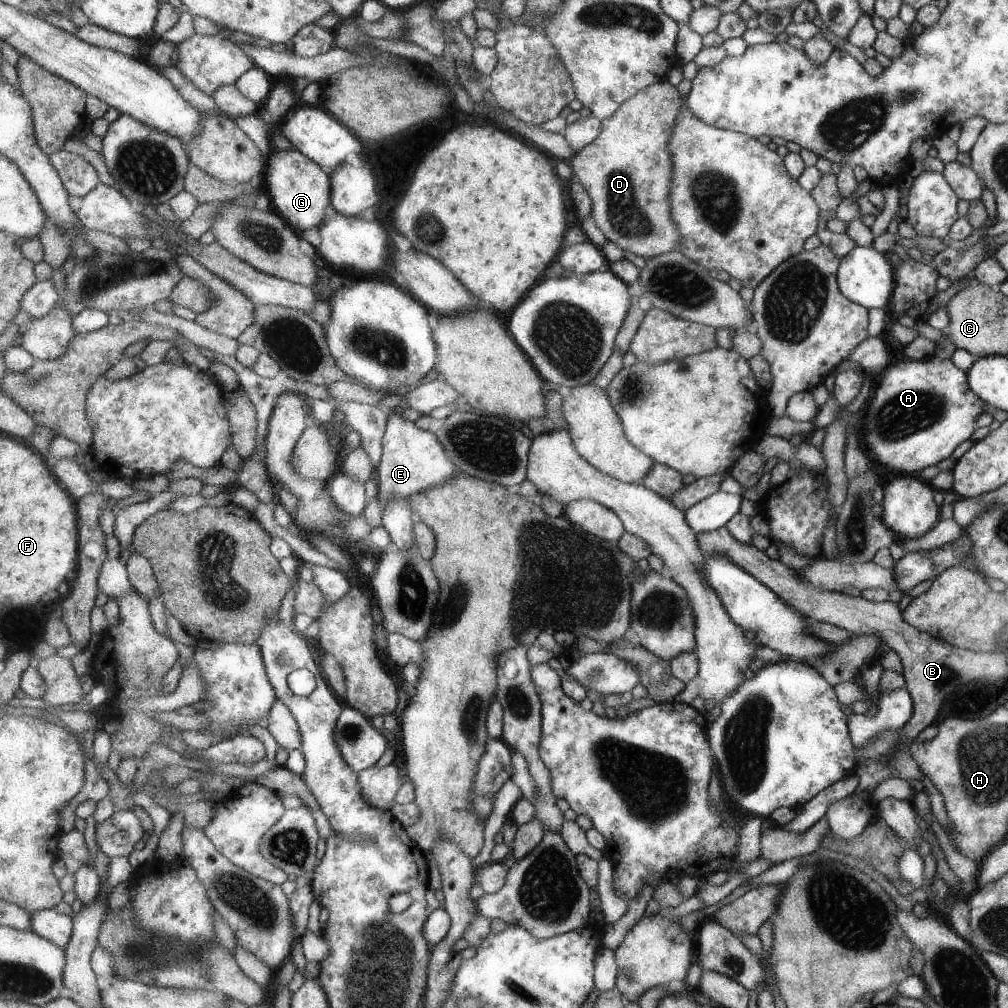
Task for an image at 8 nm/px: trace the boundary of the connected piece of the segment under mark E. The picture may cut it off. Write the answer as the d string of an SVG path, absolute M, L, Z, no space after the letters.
M401 410L389 415L387 428L383 439L384 453L377 473L377 498L383 510L393 498L407 499L413 493L423 491L435 485L445 484L454 479L462 471L449 460L444 446L435 433L435 427L422 430L405 418Z

